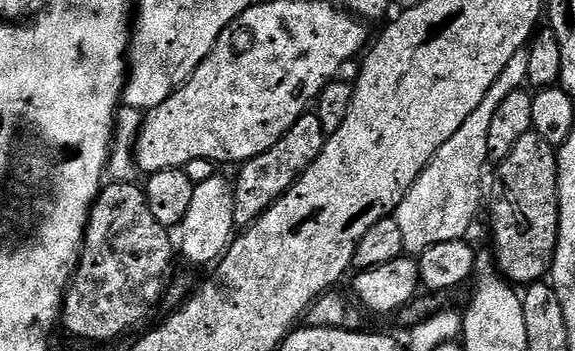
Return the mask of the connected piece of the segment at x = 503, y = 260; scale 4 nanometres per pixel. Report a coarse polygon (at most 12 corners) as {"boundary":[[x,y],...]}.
{"boundary":[[531,132],[497,170],[493,257],[514,284],[558,247],[558,150]]}

